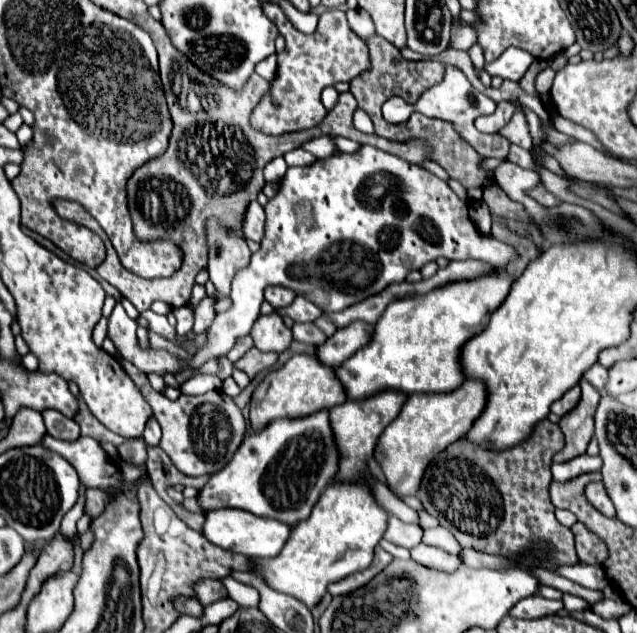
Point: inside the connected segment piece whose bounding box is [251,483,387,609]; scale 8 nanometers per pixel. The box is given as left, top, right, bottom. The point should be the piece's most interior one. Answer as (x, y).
(337, 539)

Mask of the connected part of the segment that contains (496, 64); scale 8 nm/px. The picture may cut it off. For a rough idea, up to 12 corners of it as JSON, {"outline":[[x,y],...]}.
{"outline":[[509,47],[487,63],[489,75],[519,81],[535,57]]}

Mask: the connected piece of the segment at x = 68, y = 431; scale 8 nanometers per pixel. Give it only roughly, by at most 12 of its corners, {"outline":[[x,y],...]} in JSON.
{"outline":[[55,409],[41,411],[47,433],[55,439],[79,437],[75,419]]}

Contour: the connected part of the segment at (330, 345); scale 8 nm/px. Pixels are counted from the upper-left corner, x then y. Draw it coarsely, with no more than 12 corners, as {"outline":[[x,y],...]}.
{"outline":[[351,323],[317,347],[317,359],[339,367],[367,345],[371,327]]}

